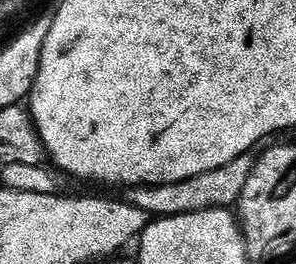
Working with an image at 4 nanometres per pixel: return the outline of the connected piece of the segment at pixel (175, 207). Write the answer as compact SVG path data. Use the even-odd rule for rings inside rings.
M252 154L240 155L235 157L235 161L227 161L227 165L219 165L219 169L211 169L211 173L187 177L187 181L175 181L171 185L128 188L123 199L135 209L143 209L143 213L147 213L153 219L203 213L207 209L233 209L241 199L243 188L247 185L247 177L251 177L254 162Z

